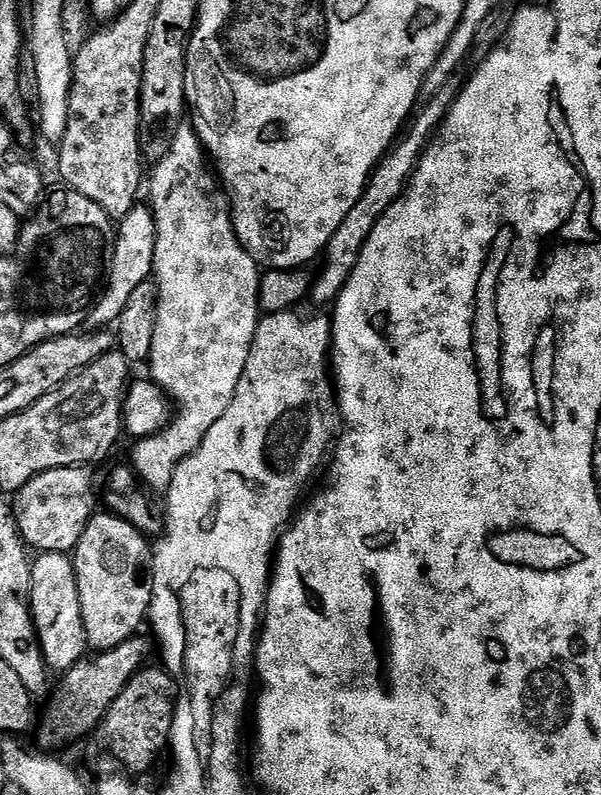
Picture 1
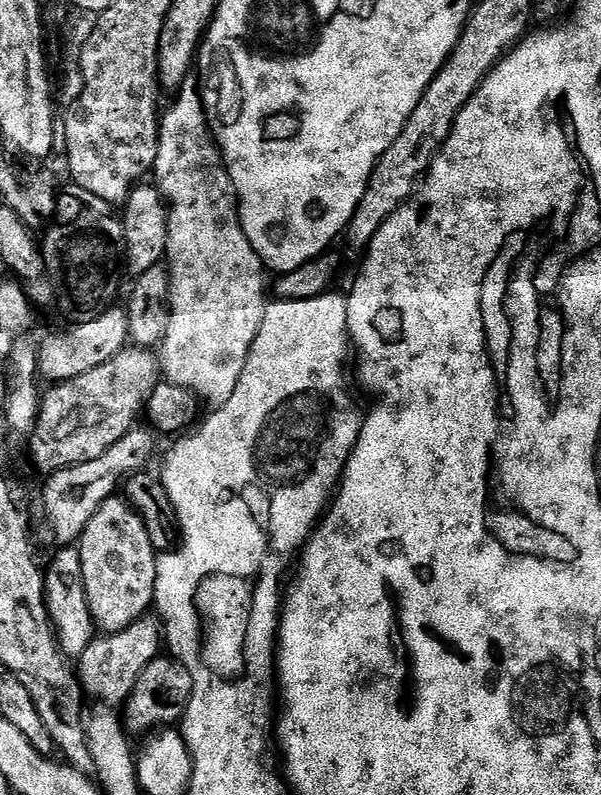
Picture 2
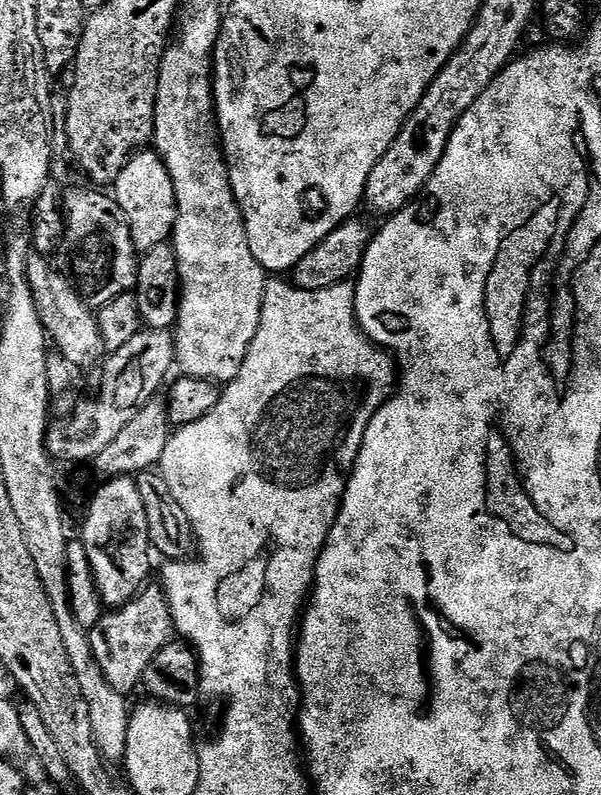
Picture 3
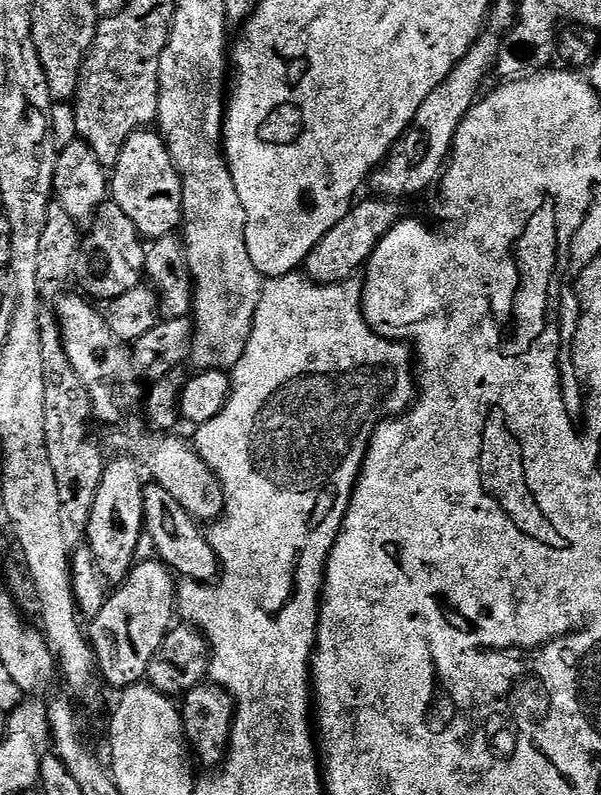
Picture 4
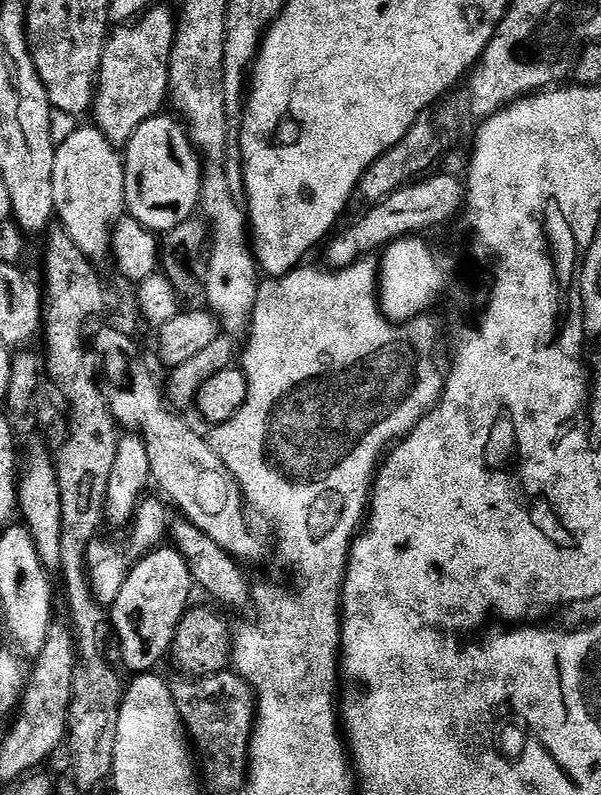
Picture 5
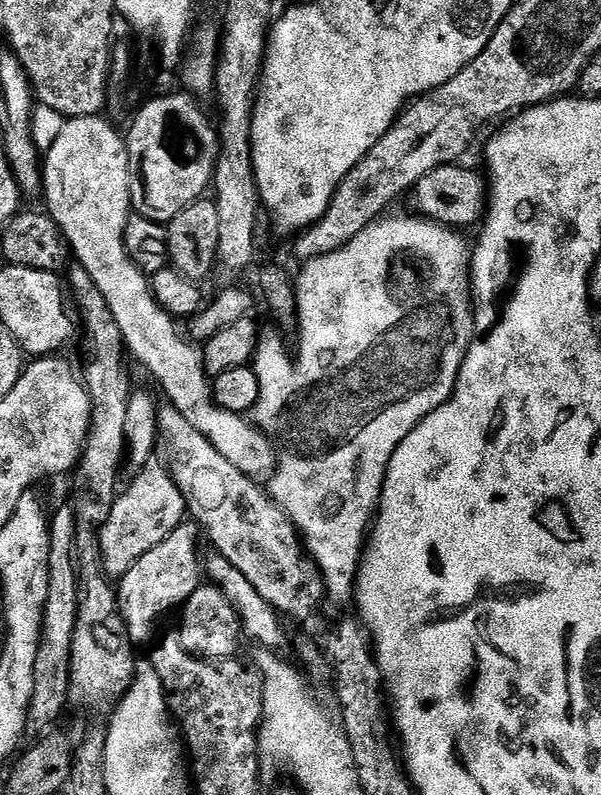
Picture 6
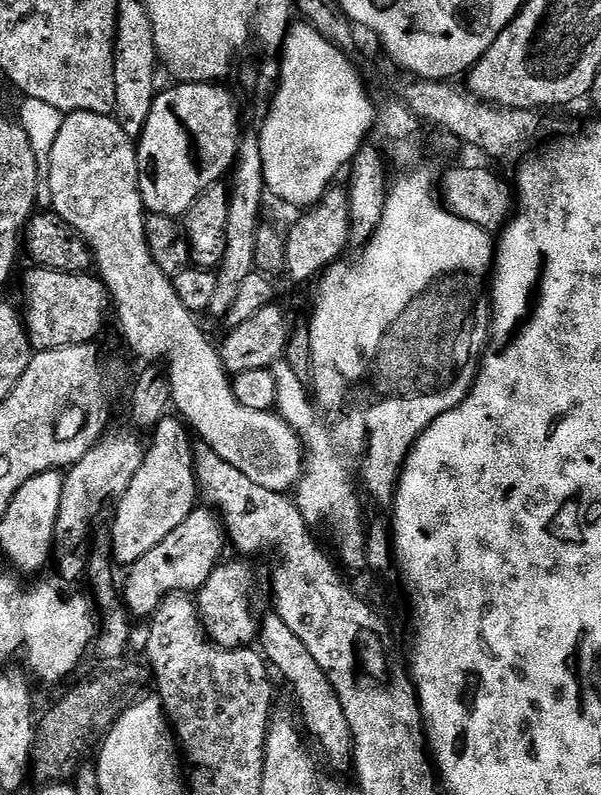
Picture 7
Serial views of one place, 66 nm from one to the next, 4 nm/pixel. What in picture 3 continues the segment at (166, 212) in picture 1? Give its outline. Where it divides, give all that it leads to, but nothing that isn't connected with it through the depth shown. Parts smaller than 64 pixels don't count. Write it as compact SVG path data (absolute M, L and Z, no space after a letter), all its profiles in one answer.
M204 4L196 8L179 25L180 37L175 37L172 43L164 50L164 56L160 60L160 77L158 78L158 98L154 110L154 141L155 151L160 153L164 160L166 170L174 182L174 194L176 195L176 225L172 231L170 241L172 249L176 251L178 258L178 274L180 275L180 317L176 320L174 335L176 338L176 364L179 371L185 376L194 380L211 380L217 386L229 384L234 378L238 378L238 370L242 370L242 362L250 350L250 342L254 342L254 334L258 334L260 315L262 314L262 302L264 301L264 285L266 273L264 267L254 258L250 250L250 242L244 225L244 215L234 198L234 190L228 173L228 161L224 154L220 138L220 126L216 123L216 100L212 96L212 77L214 75L214 57L216 55L216 40L220 36L220 25L222 23L222 8L216 4Z

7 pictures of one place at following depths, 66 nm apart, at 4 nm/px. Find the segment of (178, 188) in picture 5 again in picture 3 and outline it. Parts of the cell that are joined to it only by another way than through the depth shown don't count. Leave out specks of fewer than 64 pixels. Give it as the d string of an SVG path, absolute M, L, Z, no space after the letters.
M141 150L128 160L122 174L118 174L116 179L114 199L124 211L124 220L130 226L130 238L134 238L137 253L146 253L154 246L171 241L176 225L176 195L174 182L159 152Z

